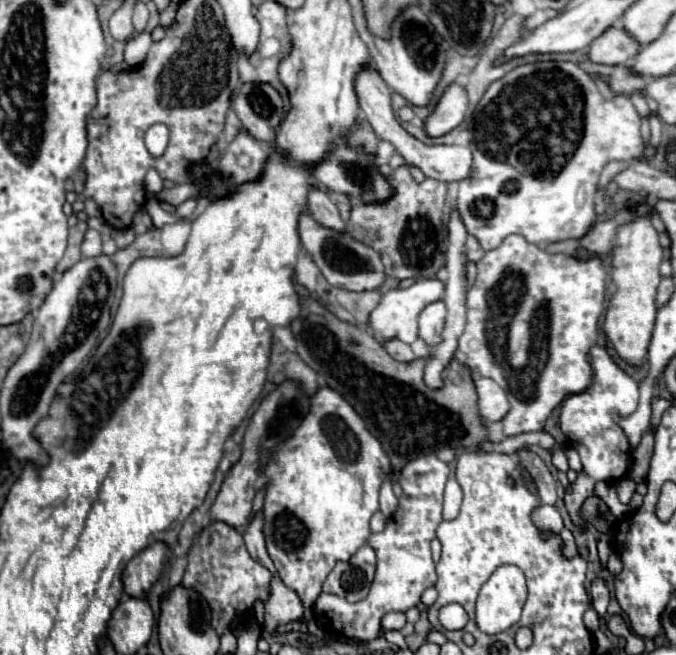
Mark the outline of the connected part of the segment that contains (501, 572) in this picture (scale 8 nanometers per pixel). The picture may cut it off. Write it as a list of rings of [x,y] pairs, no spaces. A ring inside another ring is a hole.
[[[505,564],[493,572],[493,576],[483,584],[477,598],[477,624],[487,634],[497,634],[519,622],[523,604],[527,600],[527,584],[525,574],[519,566]]]

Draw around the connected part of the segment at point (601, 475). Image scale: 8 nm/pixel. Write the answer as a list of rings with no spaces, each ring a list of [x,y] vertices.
[[[603,346],[591,348],[591,366],[593,366],[591,386],[581,394],[571,394],[563,402],[559,418],[561,430],[569,438],[571,446],[579,452],[583,462],[583,474],[575,480],[575,484],[571,484],[571,492],[567,492],[565,496],[567,510],[579,528],[585,528],[585,520],[581,518],[579,508],[583,500],[593,494],[595,482],[619,480],[619,476],[625,476],[629,470],[631,444],[625,432],[613,422],[611,412],[619,412],[621,416],[631,416],[639,404],[639,384],[619,368],[619,364],[609,356],[607,348]]]

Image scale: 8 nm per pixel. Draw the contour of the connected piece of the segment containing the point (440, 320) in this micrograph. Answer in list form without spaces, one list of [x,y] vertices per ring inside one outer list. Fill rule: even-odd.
[[[443,300],[431,302],[423,308],[423,312],[419,314],[419,336],[427,342],[427,344],[437,344],[441,342],[441,332],[445,326],[445,304]]]

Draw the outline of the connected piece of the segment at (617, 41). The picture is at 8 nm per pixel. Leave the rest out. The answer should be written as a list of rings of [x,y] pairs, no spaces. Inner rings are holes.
[[[607,28],[601,36],[597,36],[589,44],[589,58],[595,64],[629,64],[631,58],[637,54],[639,44],[623,30],[623,28]]]

